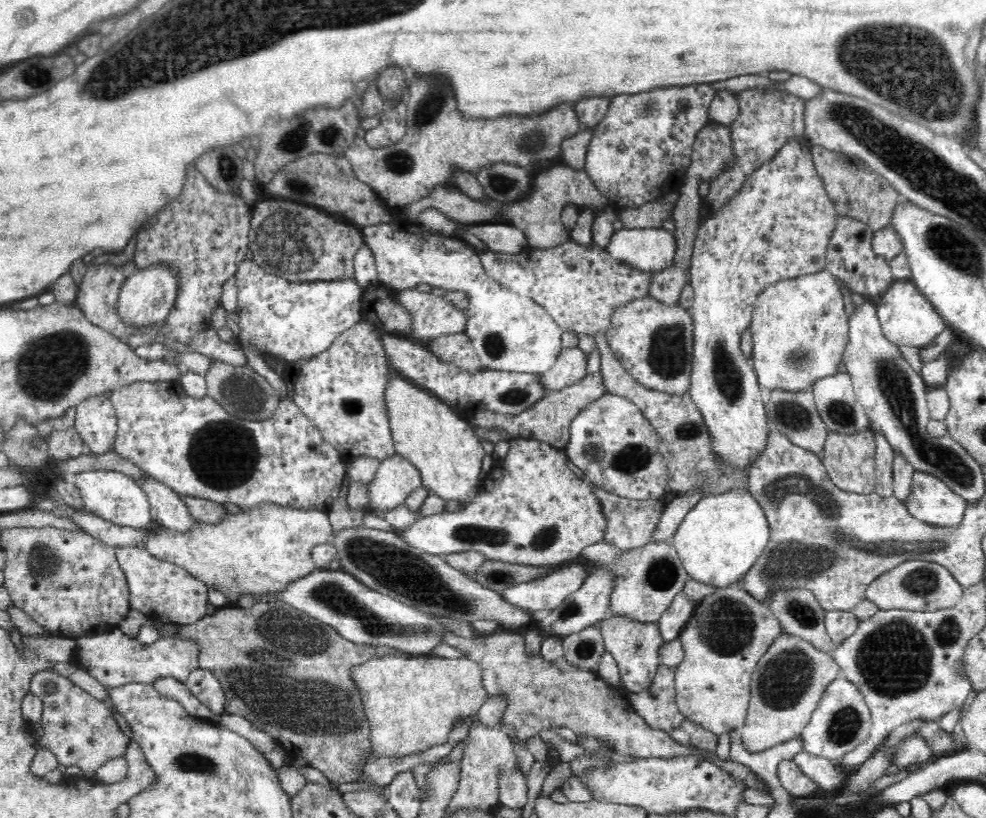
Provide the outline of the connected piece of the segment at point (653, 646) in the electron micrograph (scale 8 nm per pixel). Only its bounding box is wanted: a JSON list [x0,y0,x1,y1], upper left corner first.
[598,616,664,693]

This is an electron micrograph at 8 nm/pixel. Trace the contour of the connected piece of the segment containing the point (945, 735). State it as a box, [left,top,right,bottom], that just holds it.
[914,719,966,756]

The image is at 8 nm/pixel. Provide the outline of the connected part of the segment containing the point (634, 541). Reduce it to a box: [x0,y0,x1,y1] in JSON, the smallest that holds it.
[590,483,664,550]

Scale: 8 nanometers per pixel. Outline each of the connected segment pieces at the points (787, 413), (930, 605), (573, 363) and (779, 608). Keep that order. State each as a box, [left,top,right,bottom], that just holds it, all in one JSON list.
[[765,388,830,458],[866,559,963,612],[537,347,588,393],[767,589,835,654]]

